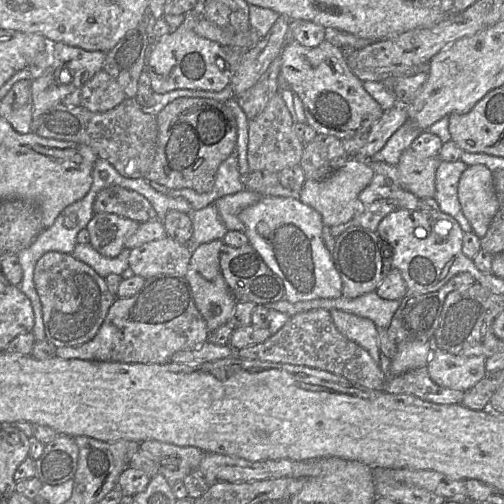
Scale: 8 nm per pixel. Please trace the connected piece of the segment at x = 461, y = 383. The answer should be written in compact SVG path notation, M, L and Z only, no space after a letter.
M434 348L426 366L434 383L465 392L485 377L485 360L483 356L455 355Z

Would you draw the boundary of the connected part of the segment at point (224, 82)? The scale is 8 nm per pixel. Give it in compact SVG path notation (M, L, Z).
M199 5L186 14L184 22L177 30L155 42L147 67L151 88L155 94L180 89L220 92L230 84L231 74L221 60L224 48L194 32L194 27L201 18L203 12Z

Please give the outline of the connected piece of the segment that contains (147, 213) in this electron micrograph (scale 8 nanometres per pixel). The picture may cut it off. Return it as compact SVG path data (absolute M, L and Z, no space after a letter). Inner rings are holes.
M117 185L102 189L93 204L94 214L113 213L139 223L157 219L150 202L136 191Z

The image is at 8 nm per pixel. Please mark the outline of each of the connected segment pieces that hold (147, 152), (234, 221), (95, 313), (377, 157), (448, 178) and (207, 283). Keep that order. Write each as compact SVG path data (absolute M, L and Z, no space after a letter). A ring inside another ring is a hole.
M135 98L126 99L103 113L59 103L32 117L31 132L43 138L84 144L94 150L99 158L109 162L123 177L130 179L146 177L158 148L156 116L145 112Z
M242 190L216 200L215 204L221 221L228 231L245 233L245 225L239 219L239 214L245 208L256 204L263 196L256 192Z
M45 253L35 265L33 281L41 301L46 340L56 347L80 346L92 340L116 300L105 279L71 254Z
M408 119L369 161L397 166L403 151L410 147L421 132L423 132L422 129L414 121Z
M461 160L441 161L435 175L434 199L441 212L452 216L460 225L464 233L471 232L472 227L462 212L458 199L458 183L461 174L468 167Z
M215 240L200 245L193 253L185 275L191 287L196 308L212 334L221 326L229 323L237 301L229 289L220 269L220 252L223 240Z

